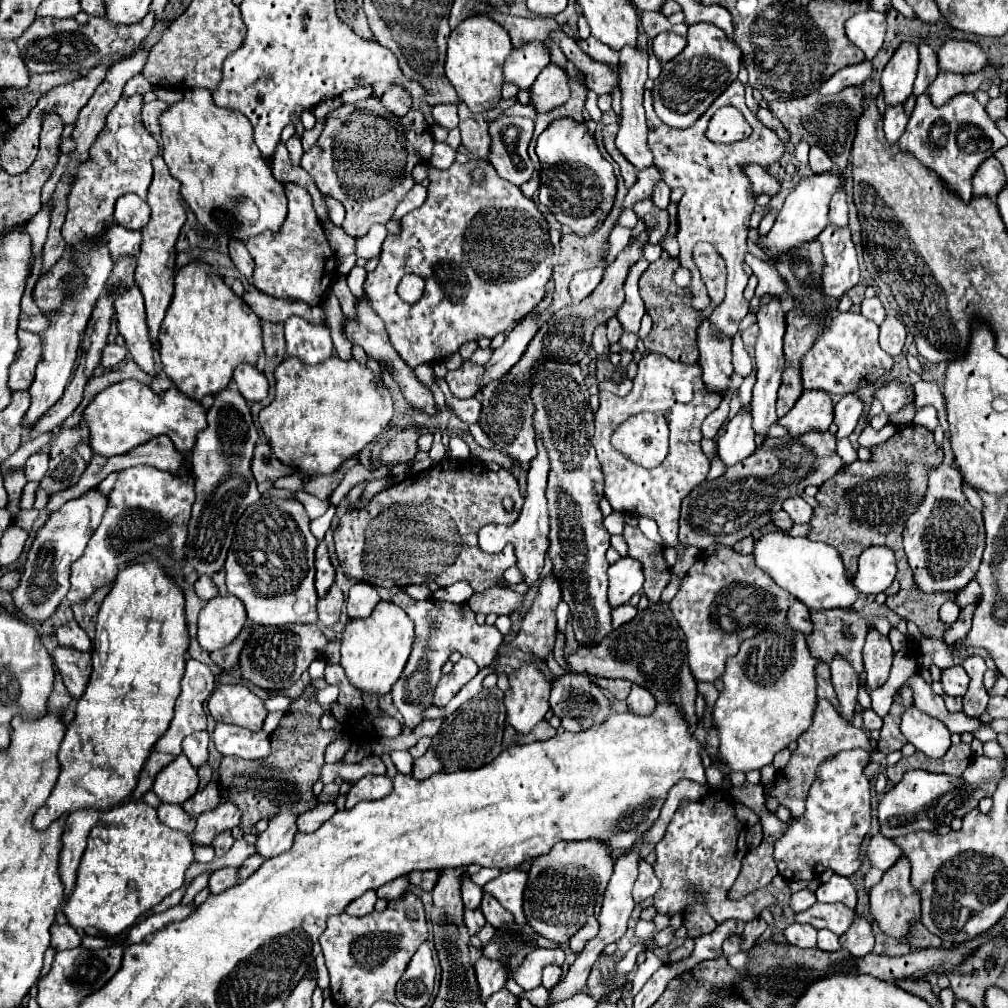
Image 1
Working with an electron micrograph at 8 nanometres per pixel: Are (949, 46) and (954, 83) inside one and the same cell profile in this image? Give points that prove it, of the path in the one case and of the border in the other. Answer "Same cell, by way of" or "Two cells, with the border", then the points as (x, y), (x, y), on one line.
Two cells, with the border (939, 70), (959, 74), (974, 74), (985, 71)

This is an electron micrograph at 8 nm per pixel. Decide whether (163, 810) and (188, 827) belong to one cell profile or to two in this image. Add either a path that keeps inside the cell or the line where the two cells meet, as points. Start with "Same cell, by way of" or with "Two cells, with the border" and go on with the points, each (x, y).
Same cell, by way of (166, 808)

